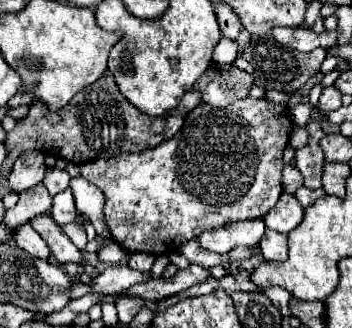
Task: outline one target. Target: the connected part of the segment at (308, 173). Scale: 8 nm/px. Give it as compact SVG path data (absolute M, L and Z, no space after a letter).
M306 125L306 129L310 133L310 141L306 147L296 151L296 167L304 175L304 187L318 189L322 185L320 179L322 179L322 165L324 165L322 149L318 147L318 143L324 131L320 127L310 127L310 125Z

